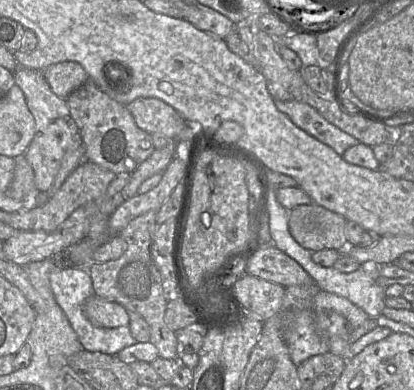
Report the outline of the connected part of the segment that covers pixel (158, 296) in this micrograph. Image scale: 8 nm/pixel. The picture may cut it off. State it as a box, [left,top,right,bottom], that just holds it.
[90,210,177,359]

